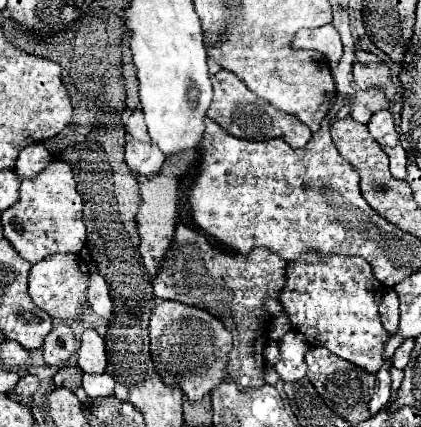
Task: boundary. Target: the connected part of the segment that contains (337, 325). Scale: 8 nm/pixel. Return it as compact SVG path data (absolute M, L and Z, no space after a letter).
M308 254L308 258L294 262L286 268L288 284L280 296L280 304L284 306L292 328L296 332L302 332L312 346L324 346L332 354L364 368L370 374L376 374L384 366L384 346L390 338L390 334L384 330L378 306L382 304L384 286L374 278L372 268L362 258L316 258L314 254Z

